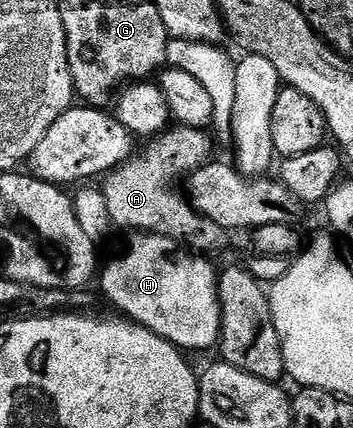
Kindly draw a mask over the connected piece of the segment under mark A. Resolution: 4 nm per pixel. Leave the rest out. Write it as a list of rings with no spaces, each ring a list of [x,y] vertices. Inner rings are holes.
[[[173,125],[155,135],[145,145],[149,146],[144,151],[140,150],[127,162],[107,172],[102,189],[111,225],[121,226],[127,232],[160,234],[164,238],[173,238],[181,247],[204,256],[212,256],[215,250],[222,249],[230,238],[229,231],[199,214],[187,197],[181,191],[180,194],[176,191],[175,186],[180,177],[181,181],[185,176],[193,174],[213,157],[212,142],[208,136],[208,130]]]

